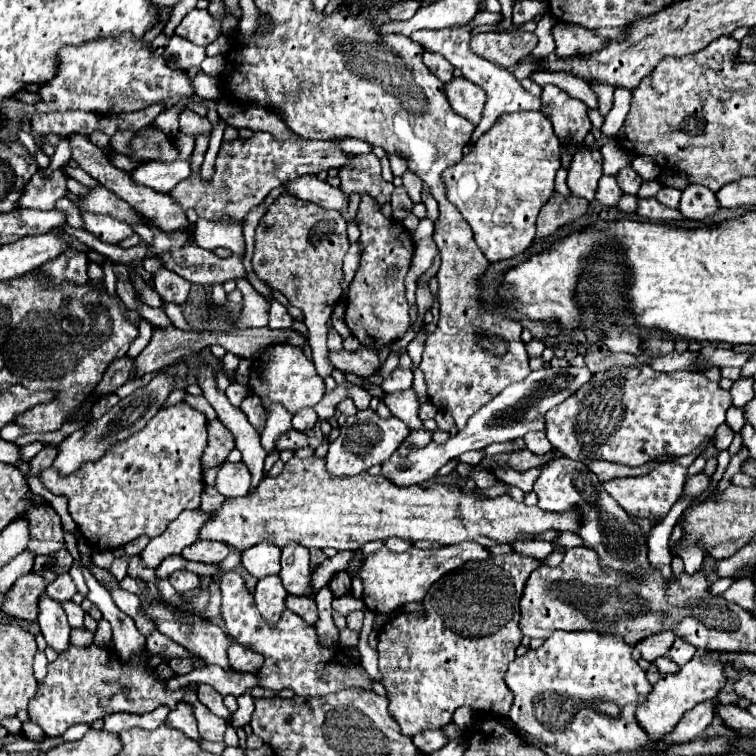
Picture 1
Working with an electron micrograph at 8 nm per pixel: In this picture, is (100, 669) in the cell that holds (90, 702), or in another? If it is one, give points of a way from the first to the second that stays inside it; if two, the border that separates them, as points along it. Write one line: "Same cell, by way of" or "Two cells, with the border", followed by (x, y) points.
Same cell, by way of (86, 685)

